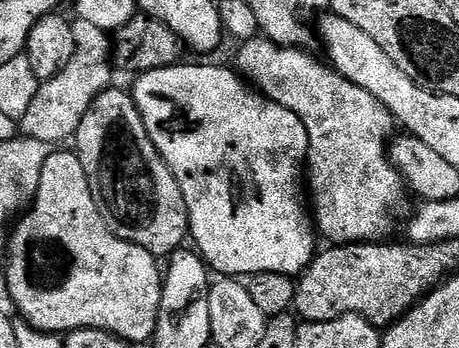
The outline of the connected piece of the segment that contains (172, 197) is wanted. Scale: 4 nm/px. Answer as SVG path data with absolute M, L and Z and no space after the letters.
M109 88L97 96L94 104L90 104L86 116L82 116L78 124L74 135L75 142L74 153L82 160L82 168L86 168L88 186L92 189L94 200L102 212L102 220L106 220L110 232L130 244L138 244L138 248L146 248L146 252L157 256L171 256L185 245L190 227L182 188L174 172L158 152L154 140L150 140L146 124L127 89Z

